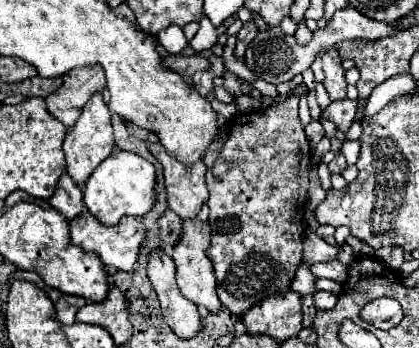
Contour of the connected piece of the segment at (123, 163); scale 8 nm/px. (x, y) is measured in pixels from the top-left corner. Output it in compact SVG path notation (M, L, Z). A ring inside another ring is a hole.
M118 152L108 156L84 184L84 204L88 212L102 224L112 226L122 216L144 216L154 204L154 166L134 152Z

